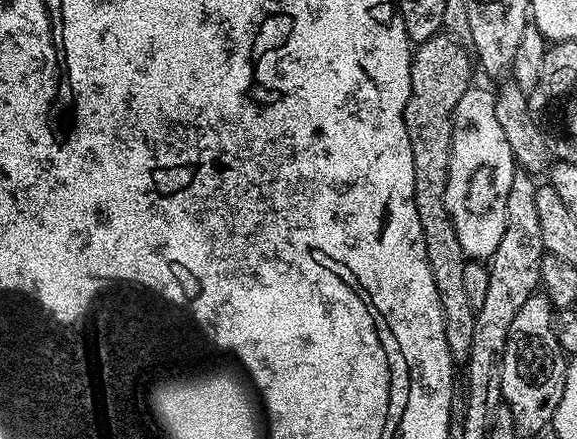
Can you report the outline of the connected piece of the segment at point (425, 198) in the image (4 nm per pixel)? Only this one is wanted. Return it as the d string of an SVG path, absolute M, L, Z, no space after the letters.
M439 32L426 42L417 43L410 60L410 95L404 112L408 140L412 144L416 216L420 216L420 232L424 232L424 252L428 252L428 268L432 268L432 280L436 280L436 292L440 296L440 308L444 312L444 336L448 340L450 354L458 364L464 364L470 358L472 331L476 329L474 319L476 312L472 308L471 287L466 287L468 259L464 248L460 248L460 239L456 236L452 216L448 216L446 189L450 171L450 153L452 153L452 116L456 104L460 104L460 96L464 96L464 92L468 92L471 88L470 62L472 66L472 58L467 47L445 32Z

